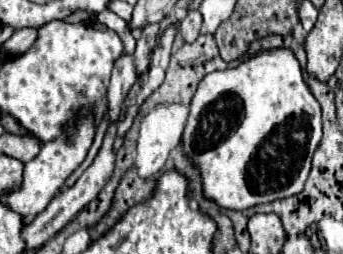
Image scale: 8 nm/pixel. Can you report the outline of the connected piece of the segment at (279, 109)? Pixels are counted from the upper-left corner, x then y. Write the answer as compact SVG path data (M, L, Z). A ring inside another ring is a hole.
M259 50L235 68L207 74L191 100L191 112L183 132L185 152L199 166L203 192L221 208L245 210L255 204L295 196L305 188L311 172L311 158L321 140L321 108L303 78L293 50Z

